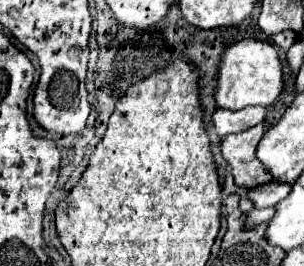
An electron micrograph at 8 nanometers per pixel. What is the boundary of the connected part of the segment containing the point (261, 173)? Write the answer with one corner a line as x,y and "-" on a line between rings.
256,125
248,131
228,135
222,141
222,157
230,163
234,173
234,183
238,187
258,187
272,181
272,175
256,159
256,145
266,133
264,125

